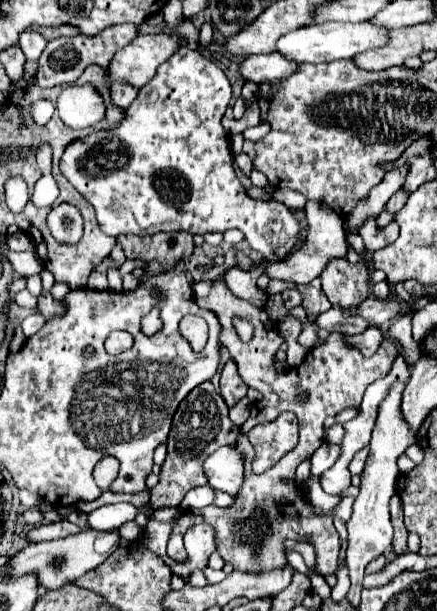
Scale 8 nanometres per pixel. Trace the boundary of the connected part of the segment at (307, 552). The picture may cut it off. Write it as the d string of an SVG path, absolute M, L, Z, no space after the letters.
M285 540L284 545L286 548L297 550L302 555L306 565L310 569L313 569L315 567L316 555L311 544L300 543L295 540Z

